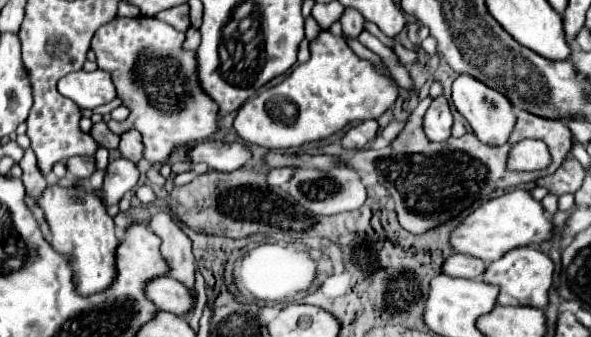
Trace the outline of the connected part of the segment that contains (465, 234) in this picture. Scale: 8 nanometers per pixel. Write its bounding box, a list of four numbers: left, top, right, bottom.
[450,190,554,264]

